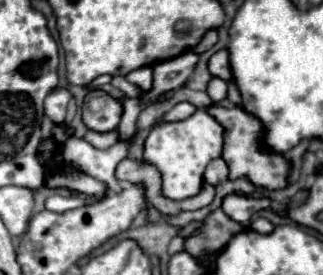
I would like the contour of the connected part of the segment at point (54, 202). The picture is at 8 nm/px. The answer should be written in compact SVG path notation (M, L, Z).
M50 195L46 199L46 209L50 211L68 211L68 209L76 209L76 207L84 207L84 205L94 205L98 199L96 197L86 197L86 199L80 199L80 197L62 197L62 195Z

